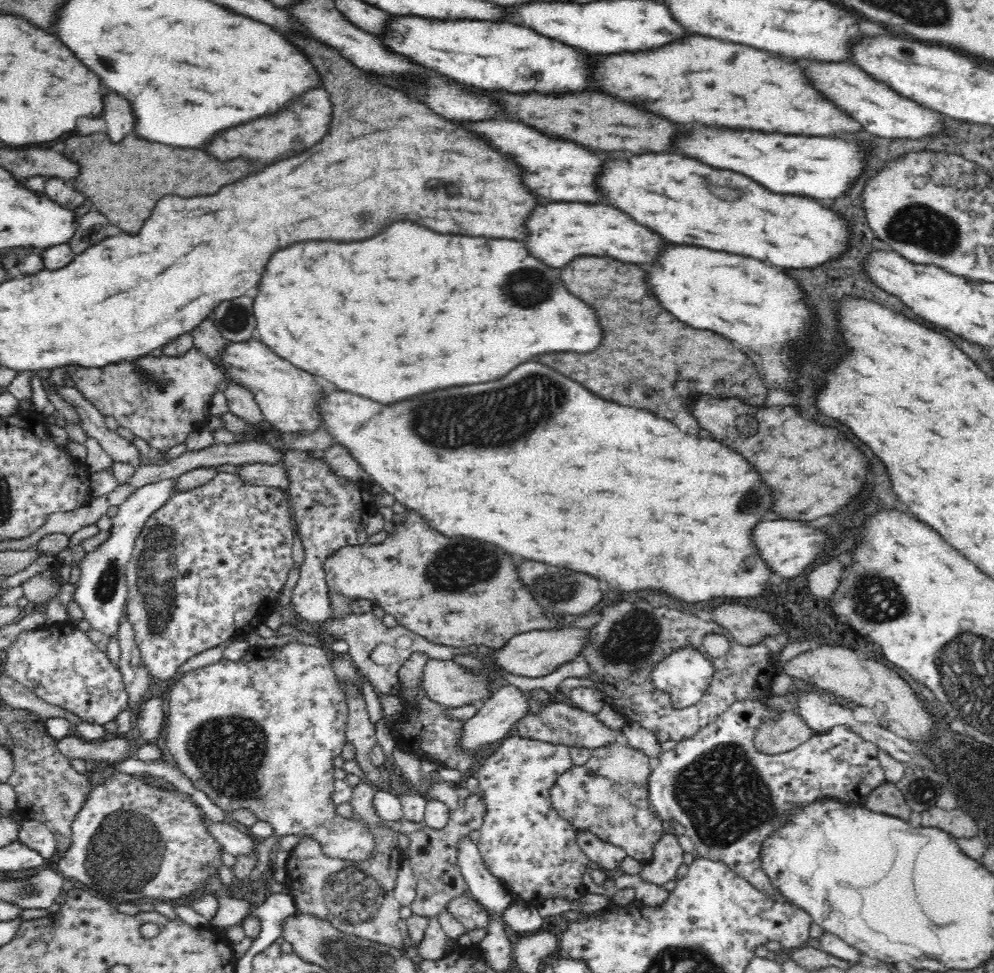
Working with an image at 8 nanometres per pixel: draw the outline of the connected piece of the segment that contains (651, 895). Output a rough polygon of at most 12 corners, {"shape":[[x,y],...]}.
{"shape":[[615,873],[615,888],[633,889],[633,898],[658,906],[669,891],[640,874]]}

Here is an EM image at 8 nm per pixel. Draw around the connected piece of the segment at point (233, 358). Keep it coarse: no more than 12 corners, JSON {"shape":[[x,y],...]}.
{"shape":[[258,338],[213,360],[272,427],[317,427],[318,379]]}

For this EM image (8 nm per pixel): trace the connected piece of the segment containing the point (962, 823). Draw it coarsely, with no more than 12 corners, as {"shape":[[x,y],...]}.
{"shape":[[934,805],[921,813],[922,826],[955,838],[977,835],[976,821],[959,807]]}

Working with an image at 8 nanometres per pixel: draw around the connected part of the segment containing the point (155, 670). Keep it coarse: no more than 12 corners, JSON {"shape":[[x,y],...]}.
{"shape":[[216,472],[152,512],[127,568],[141,664],[275,611],[295,536],[279,487]]}

